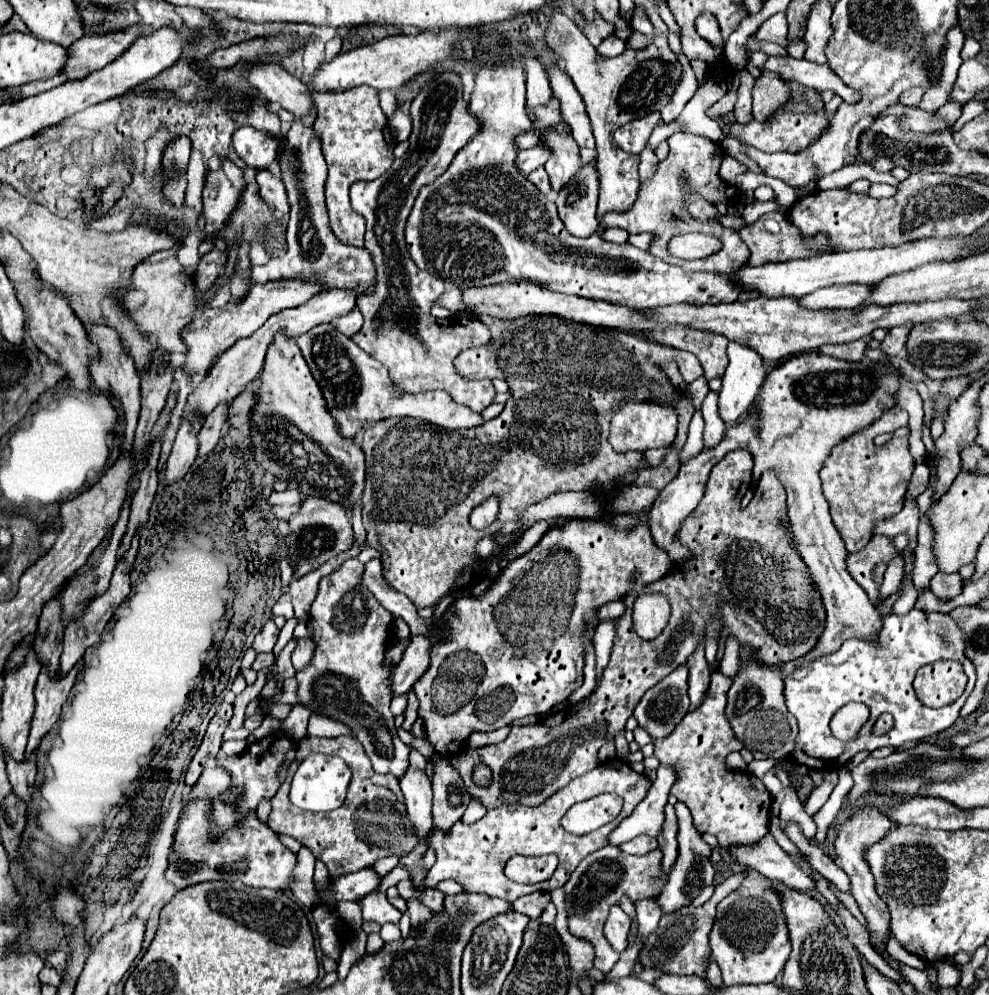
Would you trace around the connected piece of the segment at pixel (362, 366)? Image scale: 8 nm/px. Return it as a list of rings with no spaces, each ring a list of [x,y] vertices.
[[[318,325],[308,333],[300,335],[298,347],[308,361],[308,367],[316,381],[322,385],[324,397],[328,401],[330,413],[340,425],[344,437],[356,437],[366,421],[380,421],[388,417],[416,417],[436,423],[446,429],[470,429],[480,425],[480,415],[464,405],[456,405],[446,391],[424,391],[424,393],[402,393],[388,377],[388,369],[368,355],[364,349],[356,347],[348,337],[340,335],[332,325]]]

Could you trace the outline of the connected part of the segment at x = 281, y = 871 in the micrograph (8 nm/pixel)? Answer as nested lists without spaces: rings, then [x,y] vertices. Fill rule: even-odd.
[[[214,765],[214,767],[206,767],[204,773],[200,775],[200,779],[196,781],[196,785],[192,787],[192,799],[182,807],[180,813],[180,821],[178,821],[178,831],[174,835],[174,843],[172,843],[172,855],[168,861],[168,871],[166,871],[166,879],[176,887],[176,889],[184,889],[192,883],[202,883],[202,881],[214,881],[214,879],[240,879],[244,885],[248,887],[268,887],[274,891],[286,891],[292,885],[292,875],[294,869],[298,865],[298,855],[294,855],[290,849],[286,849],[280,841],[278,835],[264,823],[258,819],[256,811],[246,813],[234,827],[228,827],[224,833],[220,833],[220,837],[212,839],[210,831],[216,825],[212,819],[212,799],[222,797],[228,787],[230,787],[232,779],[228,769]]]

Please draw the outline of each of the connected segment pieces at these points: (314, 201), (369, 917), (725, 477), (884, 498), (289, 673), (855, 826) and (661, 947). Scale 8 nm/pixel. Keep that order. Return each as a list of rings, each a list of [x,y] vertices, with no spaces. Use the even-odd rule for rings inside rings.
[[[294,121],[290,131],[286,133],[286,141],[278,159],[280,165],[280,179],[286,187],[288,201],[290,201],[290,221],[288,221],[288,251],[278,257],[270,259],[266,265],[250,267],[248,279],[250,283],[268,283],[278,279],[306,279],[314,281],[324,287],[324,291],[332,287],[344,287],[344,289],[356,289],[358,293],[364,293],[368,285],[372,285],[374,277],[374,265],[370,253],[362,247],[350,247],[336,239],[336,235],[330,229],[328,221],[328,207],[326,207],[326,161],[320,151],[320,141],[312,133],[312,129],[306,129],[300,121]],[[346,257],[356,259],[356,271],[344,273],[342,261]]]
[[[374,891],[370,895],[366,895],[362,901],[360,901],[360,907],[362,907],[362,917],[364,921],[376,921],[380,925],[392,921],[392,923],[398,923],[402,913],[392,907],[386,899],[386,893],[380,893],[380,891]]]
[[[736,449],[732,451],[732,453],[728,453],[728,455],[724,455],[714,467],[712,467],[712,471],[710,471],[710,477],[708,477],[708,483],[706,483],[706,491],[704,491],[704,497],[702,497],[702,501],[698,503],[698,507],[682,521],[682,525],[680,525],[680,529],[676,531],[676,541],[680,543],[680,545],[684,545],[684,547],[688,547],[688,551],[690,551],[690,555],[680,563],[680,565],[676,565],[676,567],[672,567],[668,573],[666,573],[666,577],[664,579],[660,579],[660,581],[656,581],[654,585],[652,585],[652,591],[662,591],[662,593],[666,593],[670,599],[672,599],[672,615],[670,615],[670,621],[668,621],[668,625],[664,627],[664,631],[656,637],[656,639],[650,639],[650,641],[646,641],[646,639],[642,639],[642,637],[638,637],[636,635],[636,631],[634,631],[634,625],[632,625],[632,605],[634,605],[634,599],[636,599],[636,595],[626,595],[626,613],[618,619],[618,625],[616,625],[616,641],[614,641],[614,649],[612,649],[612,655],[610,655],[610,661],[608,661],[608,665],[606,665],[606,669],[604,669],[604,673],[602,673],[602,679],[600,679],[600,685],[598,685],[598,689],[596,691],[592,691],[592,695],[588,697],[588,699],[584,699],[584,701],[580,701],[580,703],[576,703],[576,705],[568,705],[568,707],[564,707],[562,711],[558,711],[556,715],[550,715],[550,717],[546,717],[546,719],[542,719],[542,721],[538,721],[538,723],[534,723],[534,725],[526,725],[526,727],[512,727],[512,731],[510,731],[510,735],[502,741],[502,743],[496,743],[496,745],[486,745],[486,747],[480,747],[480,749],[464,749],[464,751],[460,751],[460,753],[456,753],[454,757],[450,757],[450,761],[452,761],[452,765],[460,771],[460,775],[464,777],[464,785],[466,785],[466,789],[468,789],[468,793],[472,795],[472,797],[476,797],[476,799],[480,799],[488,809],[494,809],[494,807],[500,807],[500,805],[504,805],[504,803],[522,803],[522,805],[540,805],[542,801],[546,801],[550,795],[554,795],[558,789],[562,789],[564,785],[568,785],[574,777],[578,777],[578,775],[584,775],[586,771],[590,771],[590,769],[594,769],[596,765],[598,765],[598,757],[596,757],[596,753],[598,753],[598,749],[606,743],[606,737],[608,737],[608,741],[610,739],[614,739],[616,737],[616,733],[618,731],[622,731],[624,729],[624,725],[626,725],[626,719],[632,715],[632,711],[634,711],[634,707],[636,707],[636,703],[640,701],[640,697],[646,693],[646,689],[650,689],[652,685],[656,685],[658,681],[662,681],[668,673],[672,673],[672,671],[676,671],[680,665],[684,665],[686,661],[688,661],[688,657],[696,651],[696,647],[700,645],[700,643],[706,643],[706,625],[714,619],[714,617],[720,617],[720,623],[722,623],[722,629],[726,631],[726,637],[734,637],[742,647],[746,645],[746,647],[752,647],[752,651],[756,649],[756,653],[758,653],[758,659],[760,659],[760,663],[762,665],[778,665],[778,663],[784,663],[784,661],[792,661],[792,659],[796,659],[796,657],[802,657],[802,655],[806,655],[814,645],[816,645],[816,637],[820,637],[820,629],[824,629],[822,625],[824,625],[824,607],[822,607],[822,601],[820,601],[820,597],[808,597],[808,589],[804,589],[804,573],[802,573],[802,563],[800,563],[800,559],[786,547],[786,541],[784,541],[784,529],[780,529],[780,525],[776,525],[776,521],[784,521],[788,518],[788,505],[787,505],[787,494],[784,493],[784,487],[780,483],[779,479],[776,477],[776,473],[774,471],[765,471],[757,484],[757,487],[754,491],[754,498],[752,501],[746,505],[746,509],[742,509],[742,499],[744,499],[744,495],[746,495],[746,491],[750,489],[750,483],[752,483],[752,455],[750,453],[746,453],[746,449]],[[480,763],[486,763],[488,767],[490,767],[490,771],[492,771],[492,785],[488,785],[488,787],[482,787],[482,785],[476,785],[474,783],[474,779],[472,779],[472,775],[474,775],[474,765],[480,765]]]
[[[884,409],[880,419],[876,419],[872,425],[852,433],[848,439],[834,445],[832,453],[824,461],[824,467],[820,469],[820,479],[826,481],[822,487],[824,497],[830,503],[830,515],[846,543],[848,553],[858,553],[860,549],[864,549],[872,539],[874,525],[900,513],[904,505],[904,495],[914,471],[914,461],[908,453],[907,437],[894,438],[882,447],[874,445],[874,437],[880,433],[894,433],[898,427],[906,425],[908,413],[904,409]]]
[[[290,639],[290,643],[282,649],[282,653],[280,653],[278,661],[276,661],[278,675],[280,675],[280,677],[284,677],[284,679],[292,679],[292,677],[296,675],[296,669],[294,669],[294,665],[292,665],[292,661],[290,661],[290,653],[292,653],[294,645],[296,645],[296,641],[294,641],[294,639]]]
[[[864,807],[860,811],[856,811],[852,815],[852,819],[848,819],[836,839],[836,865],[842,867],[852,883],[852,895],[860,907],[860,911],[864,913],[864,917],[870,923],[870,929],[874,931],[874,935],[870,937],[872,945],[876,945],[878,949],[886,949],[886,941],[888,941],[888,925],[890,925],[890,913],[888,913],[888,905],[884,899],[880,899],[880,895],[876,893],[876,881],[874,875],[870,871],[870,865],[866,861],[866,851],[870,845],[882,841],[888,831],[892,827],[898,827],[898,823],[894,823],[892,819],[876,813],[876,807]]]
[[[712,897],[700,907],[688,907],[688,909],[682,909],[680,913],[674,913],[672,917],[662,917],[658,929],[648,937],[640,953],[642,963],[660,965],[662,969],[668,969],[668,973],[676,973],[676,975],[702,975],[704,977],[706,961],[710,957],[708,935],[716,919],[716,905],[718,905],[718,899]]]

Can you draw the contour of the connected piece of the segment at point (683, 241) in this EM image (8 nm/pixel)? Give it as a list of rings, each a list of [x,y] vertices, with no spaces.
[[[688,233],[674,236],[668,246],[669,252],[684,260],[707,257],[722,248],[719,239],[710,239],[710,235]]]

